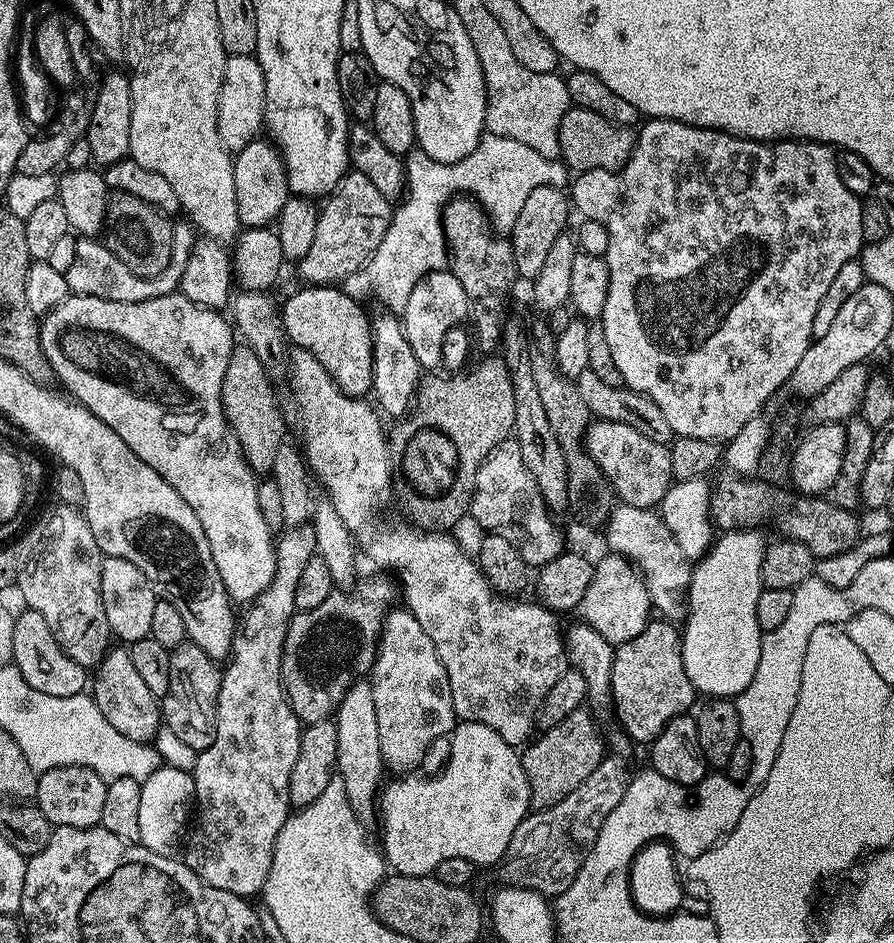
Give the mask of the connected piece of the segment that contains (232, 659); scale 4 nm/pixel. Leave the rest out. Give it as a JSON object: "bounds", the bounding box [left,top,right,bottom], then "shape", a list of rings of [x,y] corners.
{"bounds":[182,527,316,898],"shape":[[[311,527],[288,528],[279,533],[276,540],[274,578],[268,589],[247,605],[248,613],[245,614],[244,621],[235,625],[232,634],[232,651],[223,665],[220,678],[214,742],[196,758],[194,823],[186,840],[182,859],[190,870],[194,870],[194,874],[198,874],[198,878],[202,878],[202,882],[235,896],[252,898],[255,892],[256,895],[263,893],[272,865],[278,830],[282,830],[290,815],[290,770],[294,770],[294,762],[298,758],[302,721],[294,714],[286,698],[284,683],[280,680],[280,667],[288,623],[297,613],[294,589],[298,587],[298,578],[306,567],[306,562],[310,562],[314,555],[316,538]]]}

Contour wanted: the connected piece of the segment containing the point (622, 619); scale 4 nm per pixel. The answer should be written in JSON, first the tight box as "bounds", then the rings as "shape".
{"bounds":[578,555,654,646],"shape":[[[607,555],[595,561],[590,590],[586,590],[578,612],[584,615],[581,616],[583,623],[598,630],[602,638],[615,646],[630,642],[630,638],[638,638],[638,634],[642,634],[642,630],[650,623],[654,609],[643,575],[632,561],[621,555]]]}

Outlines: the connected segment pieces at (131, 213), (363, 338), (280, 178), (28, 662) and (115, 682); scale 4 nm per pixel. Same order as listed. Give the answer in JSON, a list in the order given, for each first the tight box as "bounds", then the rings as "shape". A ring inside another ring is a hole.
[{"bounds":[102,192,172,276],"shape":[[[112,192],[109,195],[102,236],[118,262],[122,262],[122,266],[130,266],[130,270],[139,276],[162,274],[170,262],[172,224],[169,217],[154,206],[142,202],[142,198],[134,198],[134,194]]]},{"bounds":[289,318,373,398],"shape":[[[370,318],[364,324],[296,324],[292,332],[296,332],[296,336],[289,341],[295,347],[309,348],[347,396],[362,398],[371,391],[373,348]]]},{"bounds":[232,138,288,228],"shape":[[[268,138],[250,141],[242,151],[235,153],[232,161],[234,170],[234,198],[238,200],[238,218],[244,228],[266,228],[275,225],[282,206],[288,197],[288,179],[284,159],[276,145]]]},{"bounds":[12,607,90,698],"shape":[[[30,607],[23,609],[24,613],[19,613],[14,622],[14,650],[12,651],[12,663],[26,678],[34,690],[42,690],[42,694],[54,694],[54,698],[70,698],[74,694],[84,692],[89,687],[90,676],[86,669],[54,638],[54,630],[50,630],[50,625],[38,610]]]},{"bounds":[90,647,162,744],"shape":[[[109,647],[94,669],[94,683],[91,685],[90,695],[98,710],[106,714],[106,722],[110,722],[110,726],[114,726],[118,734],[126,734],[126,738],[143,744],[152,744],[155,741],[162,727],[162,704],[157,696],[150,694],[146,681],[138,675],[134,658],[127,647]]]}]

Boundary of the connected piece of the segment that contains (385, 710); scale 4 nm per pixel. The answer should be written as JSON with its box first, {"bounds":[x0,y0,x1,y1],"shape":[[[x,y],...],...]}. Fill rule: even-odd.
{"bounds":[370,606,456,774],"shape":[[[400,606],[389,611],[384,620],[384,628],[380,632],[380,647],[376,650],[376,661],[372,664],[370,683],[374,698],[374,711],[378,714],[378,742],[382,742],[382,758],[393,773],[408,774],[424,760],[428,747],[439,736],[447,737],[456,727],[456,711],[450,698],[450,682],[442,662],[438,658],[438,650],[434,650],[434,642],[430,642],[430,634],[418,626],[418,618]]]}

